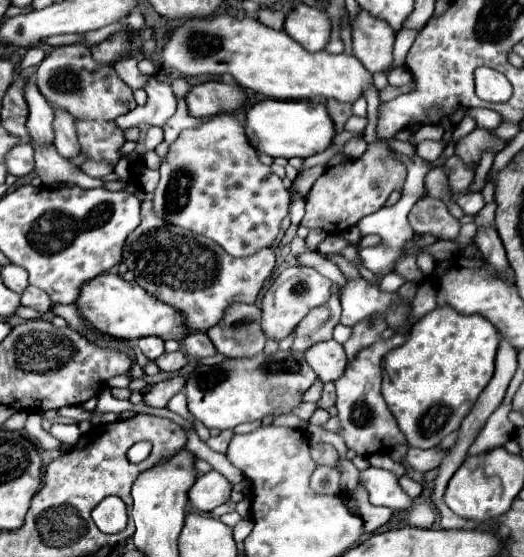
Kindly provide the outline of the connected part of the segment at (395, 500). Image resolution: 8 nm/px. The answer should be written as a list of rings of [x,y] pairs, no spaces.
[[[367,468],[361,472],[361,484],[369,492],[373,506],[387,506],[391,510],[407,510],[413,500],[403,492],[393,472],[381,468]]]

